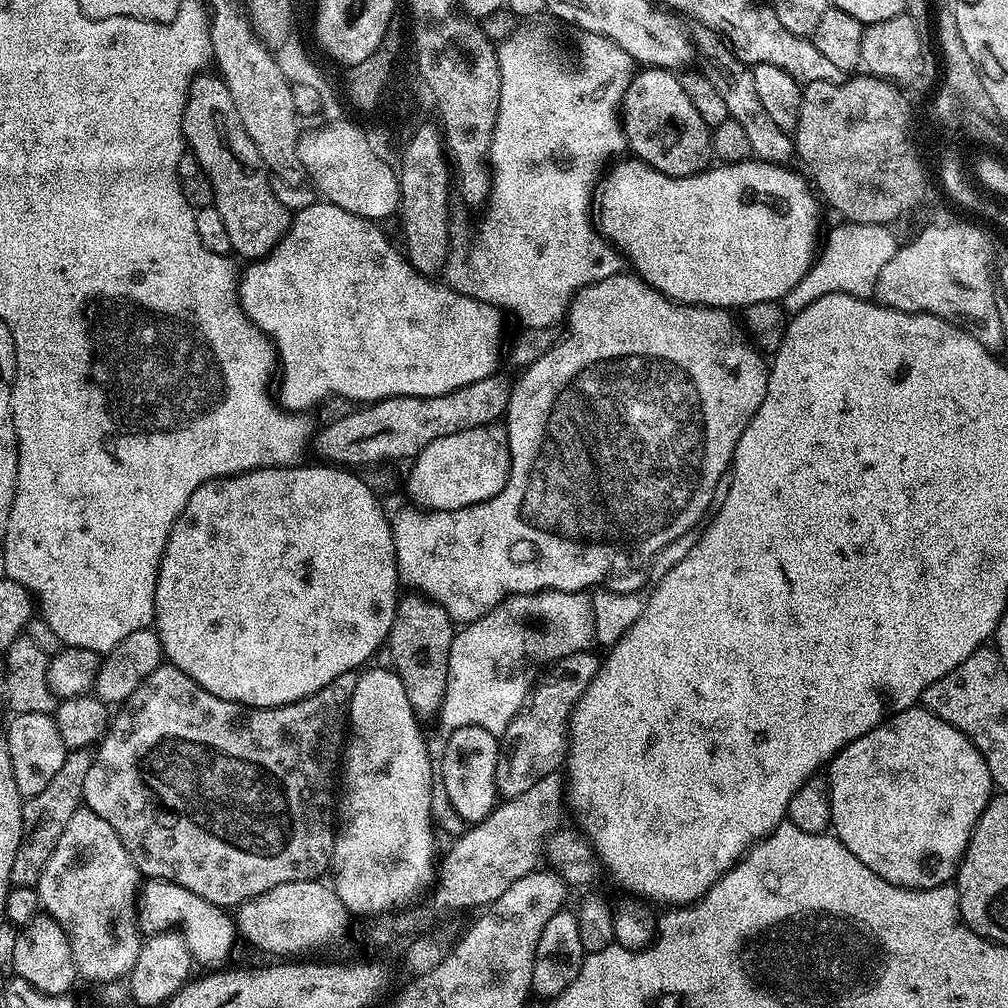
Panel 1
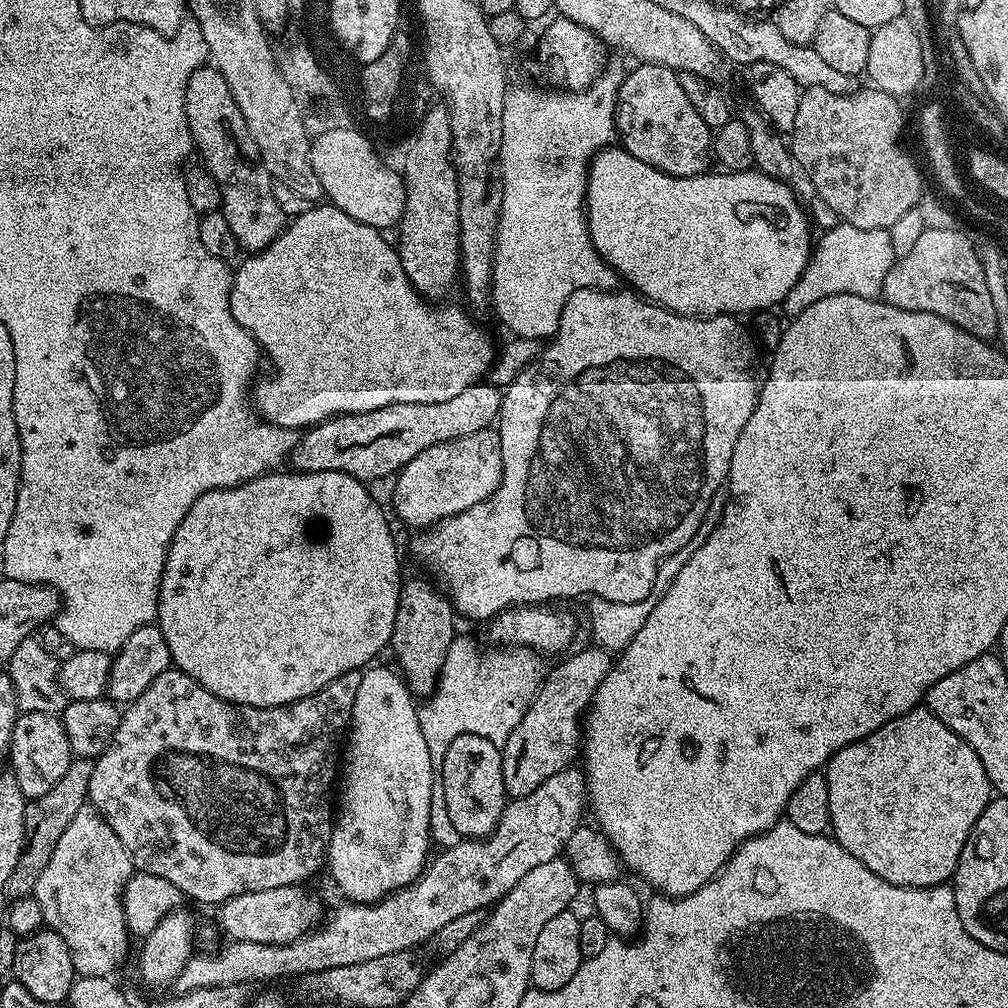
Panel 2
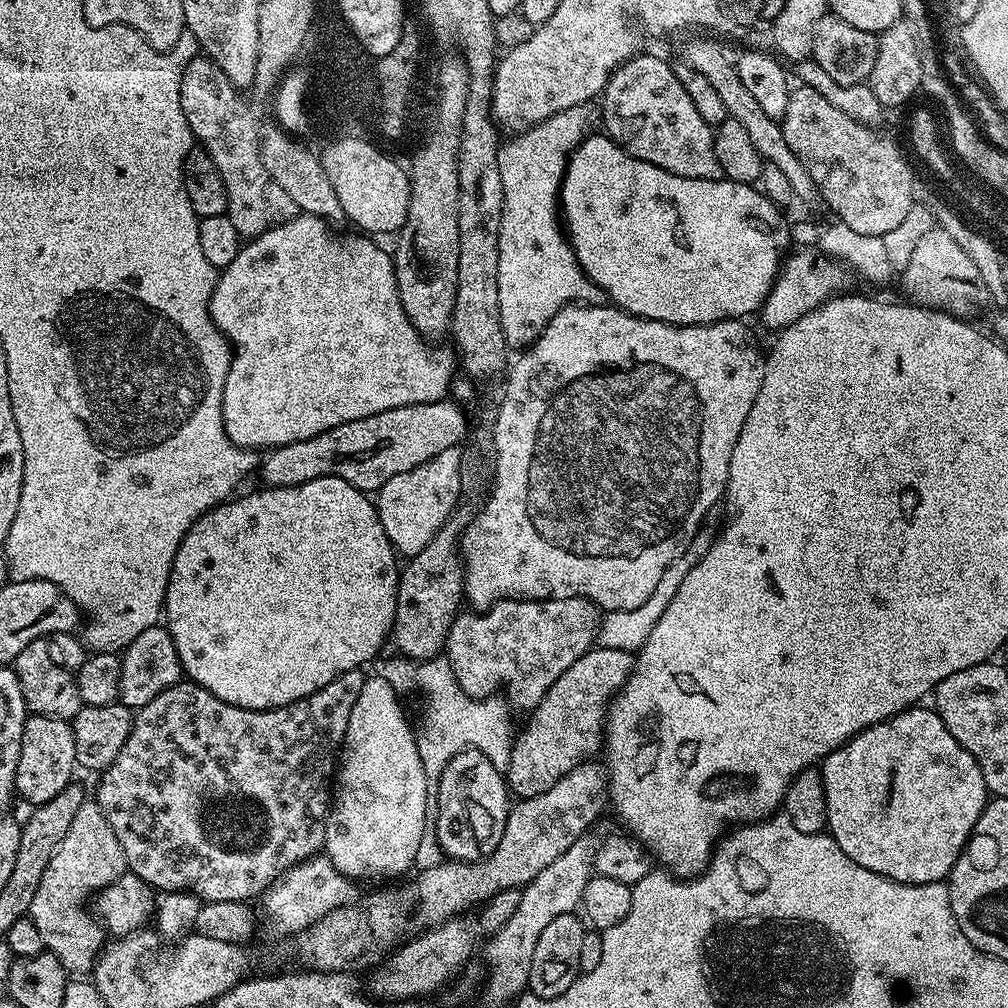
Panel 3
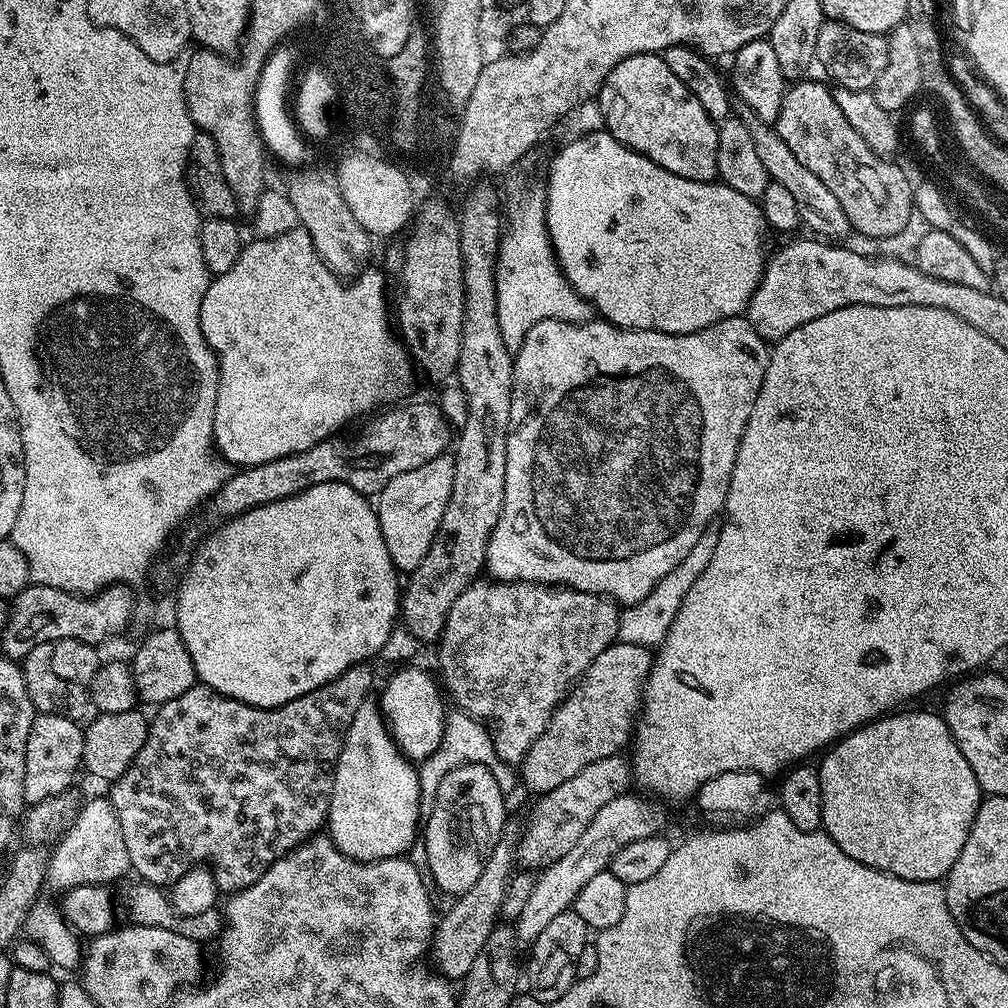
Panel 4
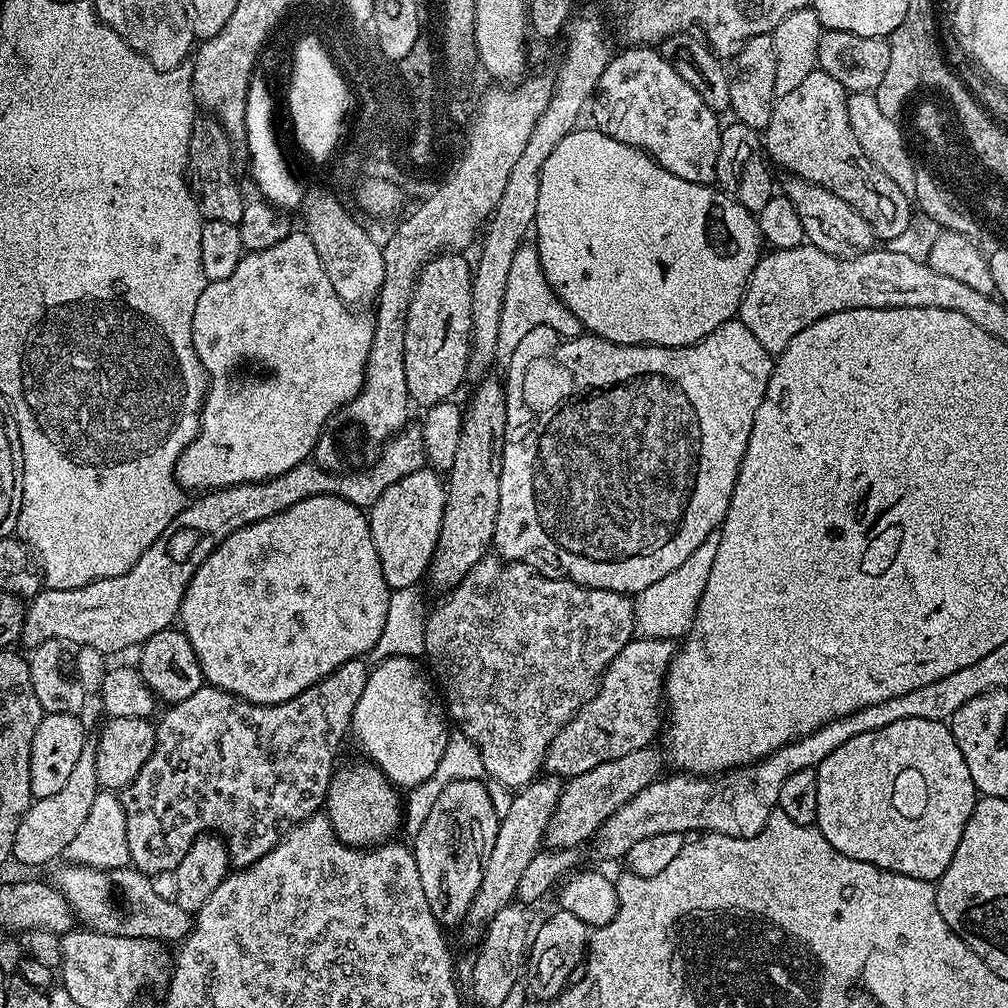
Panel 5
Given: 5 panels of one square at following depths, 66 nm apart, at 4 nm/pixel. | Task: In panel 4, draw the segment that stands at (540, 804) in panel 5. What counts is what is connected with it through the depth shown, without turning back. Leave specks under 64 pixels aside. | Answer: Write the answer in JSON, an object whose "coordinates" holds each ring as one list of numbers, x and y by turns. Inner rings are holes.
{"coordinates":[[512,830,505,831,502,839,494,846,490,858,485,862,478,882,474,882,474,886,470,886,470,890,459,893,457,900,460,901,441,920,439,917,438,923,435,925,430,945,430,960,433,960,431,963,434,965,435,971,449,982,463,981,474,966,474,958,478,958,478,950,482,950,482,946,486,946,486,938,490,938,490,934,498,927,498,921,501,919,502,898,506,898,508,882,514,875,512,864,514,865,514,845,517,840,518,836,515,831,513,833]]}

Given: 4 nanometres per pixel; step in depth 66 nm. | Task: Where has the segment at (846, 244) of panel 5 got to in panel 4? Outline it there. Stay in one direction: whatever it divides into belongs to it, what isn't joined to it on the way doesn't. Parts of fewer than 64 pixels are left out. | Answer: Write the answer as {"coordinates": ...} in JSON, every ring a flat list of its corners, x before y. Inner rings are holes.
{"coordinates":[[740,104,738,108,738,118,750,130,750,138,754,138,758,158,762,161,762,166,766,166,769,181,776,181,786,186,790,190,791,197,797,202,800,223,804,228,813,228,815,235,820,238,840,238,847,237,850,232,850,225,846,218,846,210,842,210,842,202,826,190,826,186,815,174,810,174,794,154,790,154,790,146,782,142,782,138,771,124,764,124,752,113,750,106]]}

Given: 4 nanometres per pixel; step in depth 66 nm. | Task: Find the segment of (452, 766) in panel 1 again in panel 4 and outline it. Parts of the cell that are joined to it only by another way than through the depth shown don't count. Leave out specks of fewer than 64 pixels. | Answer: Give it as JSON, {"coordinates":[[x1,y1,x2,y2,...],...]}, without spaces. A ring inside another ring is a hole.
{"coordinates":[[463,764,446,778,438,786,438,794,431,800,430,808,432,813,428,816,428,821,424,824,424,856,428,859,427,875,432,875,431,883,441,888,444,892,459,894,470,890,474,882,482,874,484,864,490,858,494,846,502,839,506,825,504,825,504,792,500,789,500,784,496,781,493,769,486,764]]}

